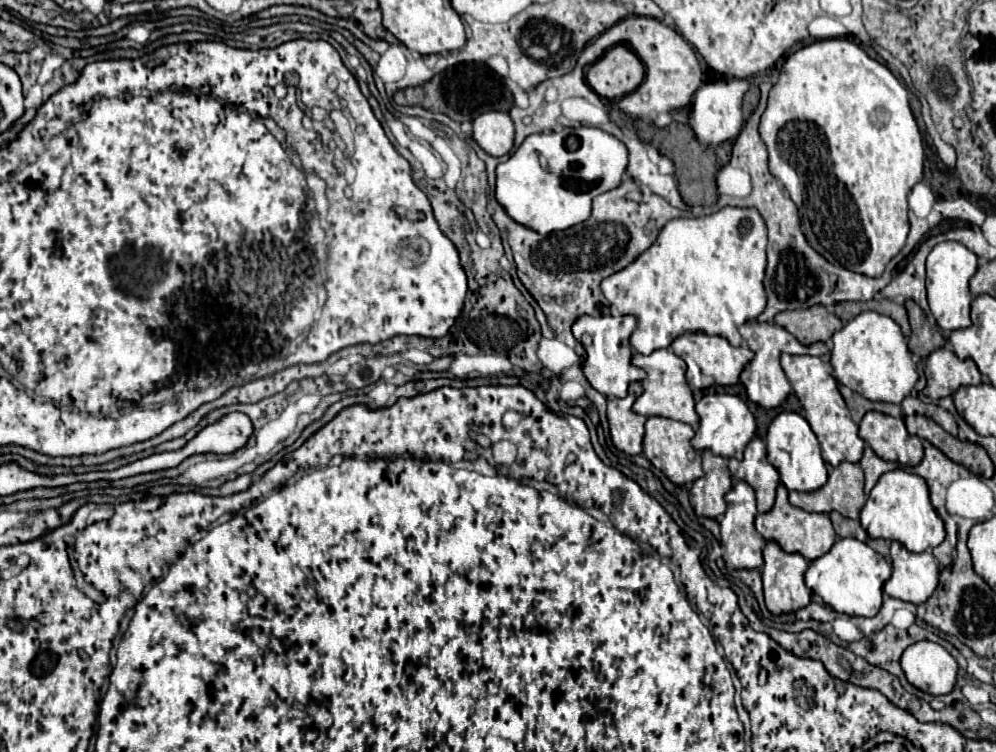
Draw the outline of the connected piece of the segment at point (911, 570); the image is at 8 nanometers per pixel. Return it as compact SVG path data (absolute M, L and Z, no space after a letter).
M891 544L893 574L883 590L899 600L911 604L923 604L939 582L939 564L931 552L913 554L903 544Z

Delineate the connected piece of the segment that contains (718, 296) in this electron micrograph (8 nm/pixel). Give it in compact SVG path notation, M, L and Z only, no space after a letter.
M725 206L715 214L703 216L703 218L677 218L671 220L663 226L663 230L659 232L659 238L655 240L655 244L645 250L635 262L631 262L627 268L611 274L609 278L605 278L601 282L601 290L605 294L605 298L609 300L611 306L615 306L621 314L633 314L637 318L637 330L631 334L631 346L639 352L639 354L651 354L653 350L659 348L667 348L677 336L687 334L687 332L703 332L703 334L715 334L715 336L723 336L727 338L731 344L741 346L743 338L739 334L739 326L745 324L747 320L755 320L767 306L767 294L763 288L763 276L765 276L765 266L767 266L767 256L765 256L765 248L767 248L767 226L763 216L755 210L755 208L733 208L733 206Z

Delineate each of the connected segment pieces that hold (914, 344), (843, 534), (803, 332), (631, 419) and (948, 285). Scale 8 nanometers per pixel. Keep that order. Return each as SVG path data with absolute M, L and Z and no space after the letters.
M907 300L905 308L907 308L911 330L913 330L909 338L909 350L919 358L927 358L933 350L945 344L945 338L939 332L935 332L935 328L927 322L923 310L913 300Z
M831 512L831 520L833 520L833 528L835 528L839 538L847 538L847 536L859 538L859 540L867 538L867 532L861 528L861 524L857 520L845 518L839 512Z
M821 304L807 310L779 312L779 316L775 316L775 322L787 328L801 344L827 342L833 332L843 328L841 320Z
M633 396L611 398L607 404L607 418L613 444L625 454L643 452L643 424L645 416L639 416L631 410Z
M941 242L927 256L927 300L939 328L951 332L951 330L967 328L971 324L969 278L975 274L977 266L979 266L977 256L959 242Z

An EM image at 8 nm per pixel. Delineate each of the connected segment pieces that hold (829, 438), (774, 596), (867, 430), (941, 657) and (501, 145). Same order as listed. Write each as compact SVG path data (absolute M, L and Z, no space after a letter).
M783 354L781 356L781 368L787 374L801 406L803 406L803 416L807 418L811 430L815 432L823 460L831 466L839 466L841 462L859 462L863 456L865 442L857 436L857 424L851 420L849 408L839 394L837 380L833 378L833 368L829 362L823 362L817 356L791 356Z
M767 542L763 548L765 564L761 568L763 576L763 590L765 590L765 604L771 614L789 614L805 608L811 602L811 590L803 582L803 574L809 562L799 554L787 554L775 542Z
M867 412L859 422L858 435L883 460L897 462L901 466L917 466L923 458L921 440L905 430L903 418Z
M917 642L903 652L903 672L915 688L939 696L949 694L957 682L957 662L955 658L935 642Z
M485 112L473 120L475 142L491 156L503 156L513 148L513 122L507 112Z

